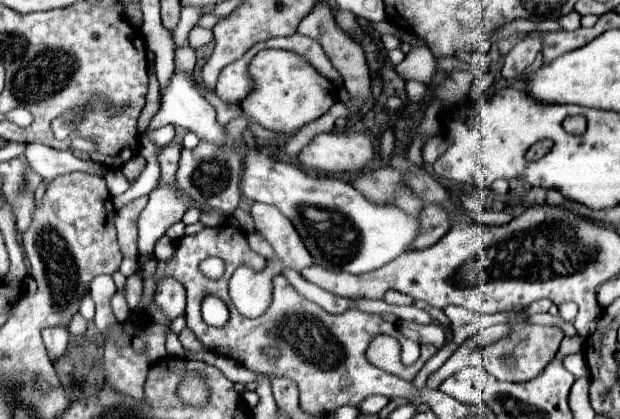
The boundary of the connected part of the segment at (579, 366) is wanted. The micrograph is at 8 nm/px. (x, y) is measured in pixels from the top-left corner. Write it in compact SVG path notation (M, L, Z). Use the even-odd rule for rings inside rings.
M583 353L565 355L565 357L563 357L563 367L565 367L567 371L571 371L575 377L583 377L583 375L589 375L589 367L587 367L587 361L585 361Z

